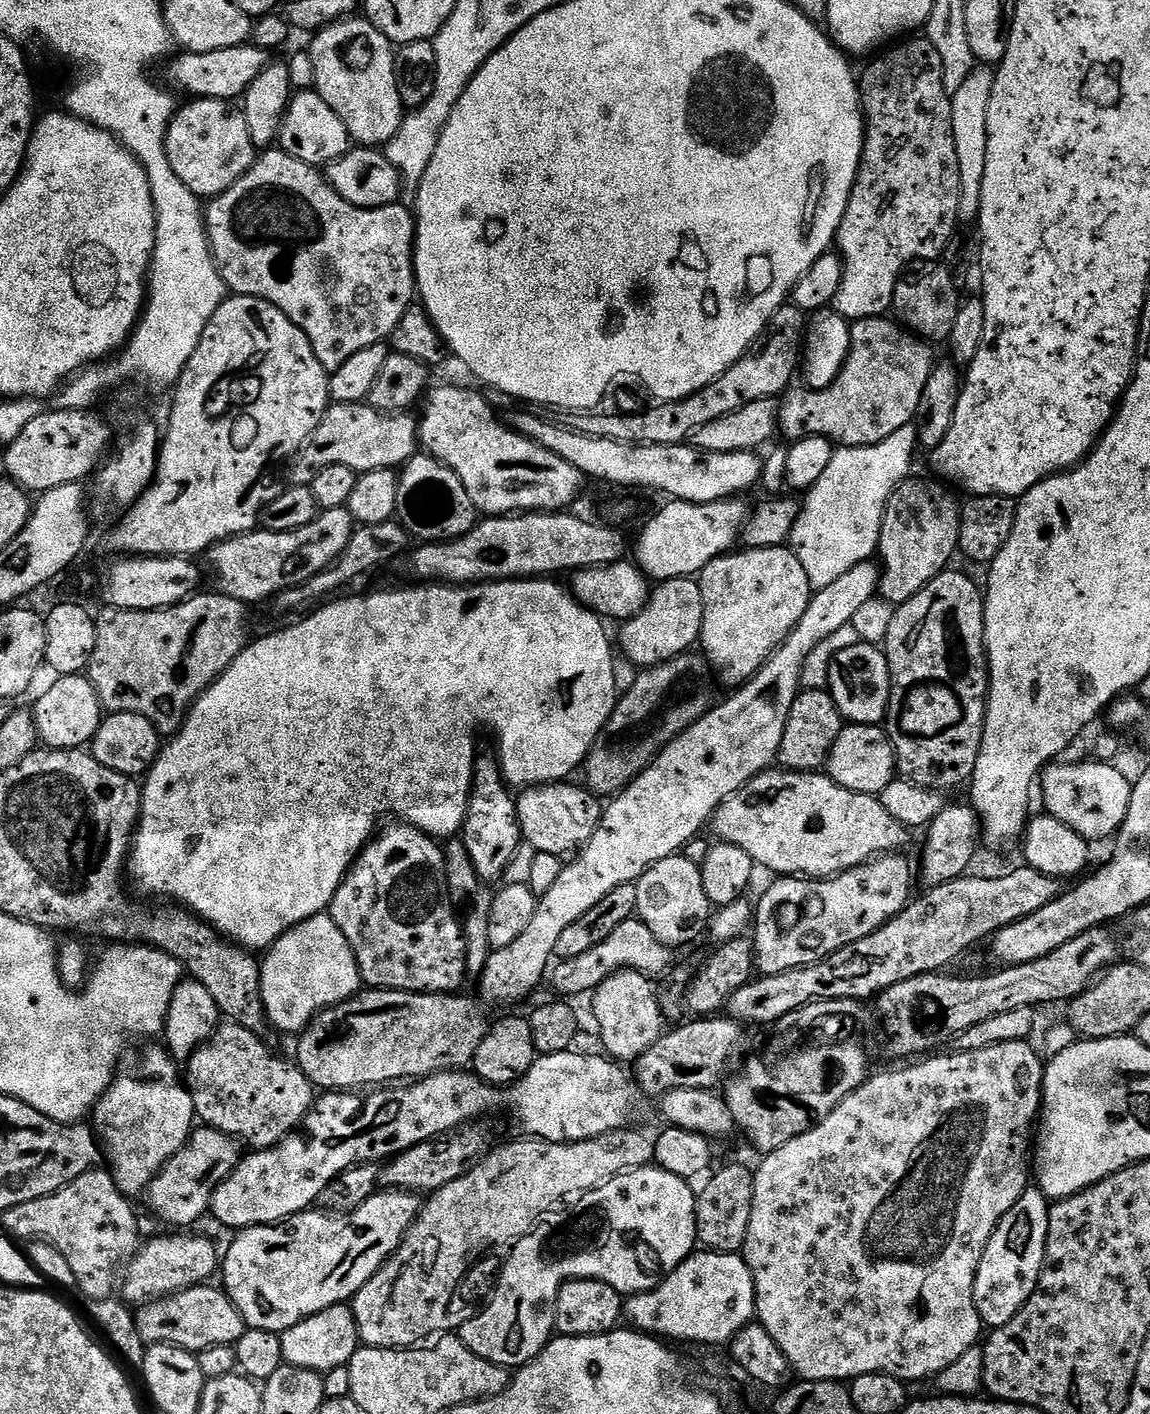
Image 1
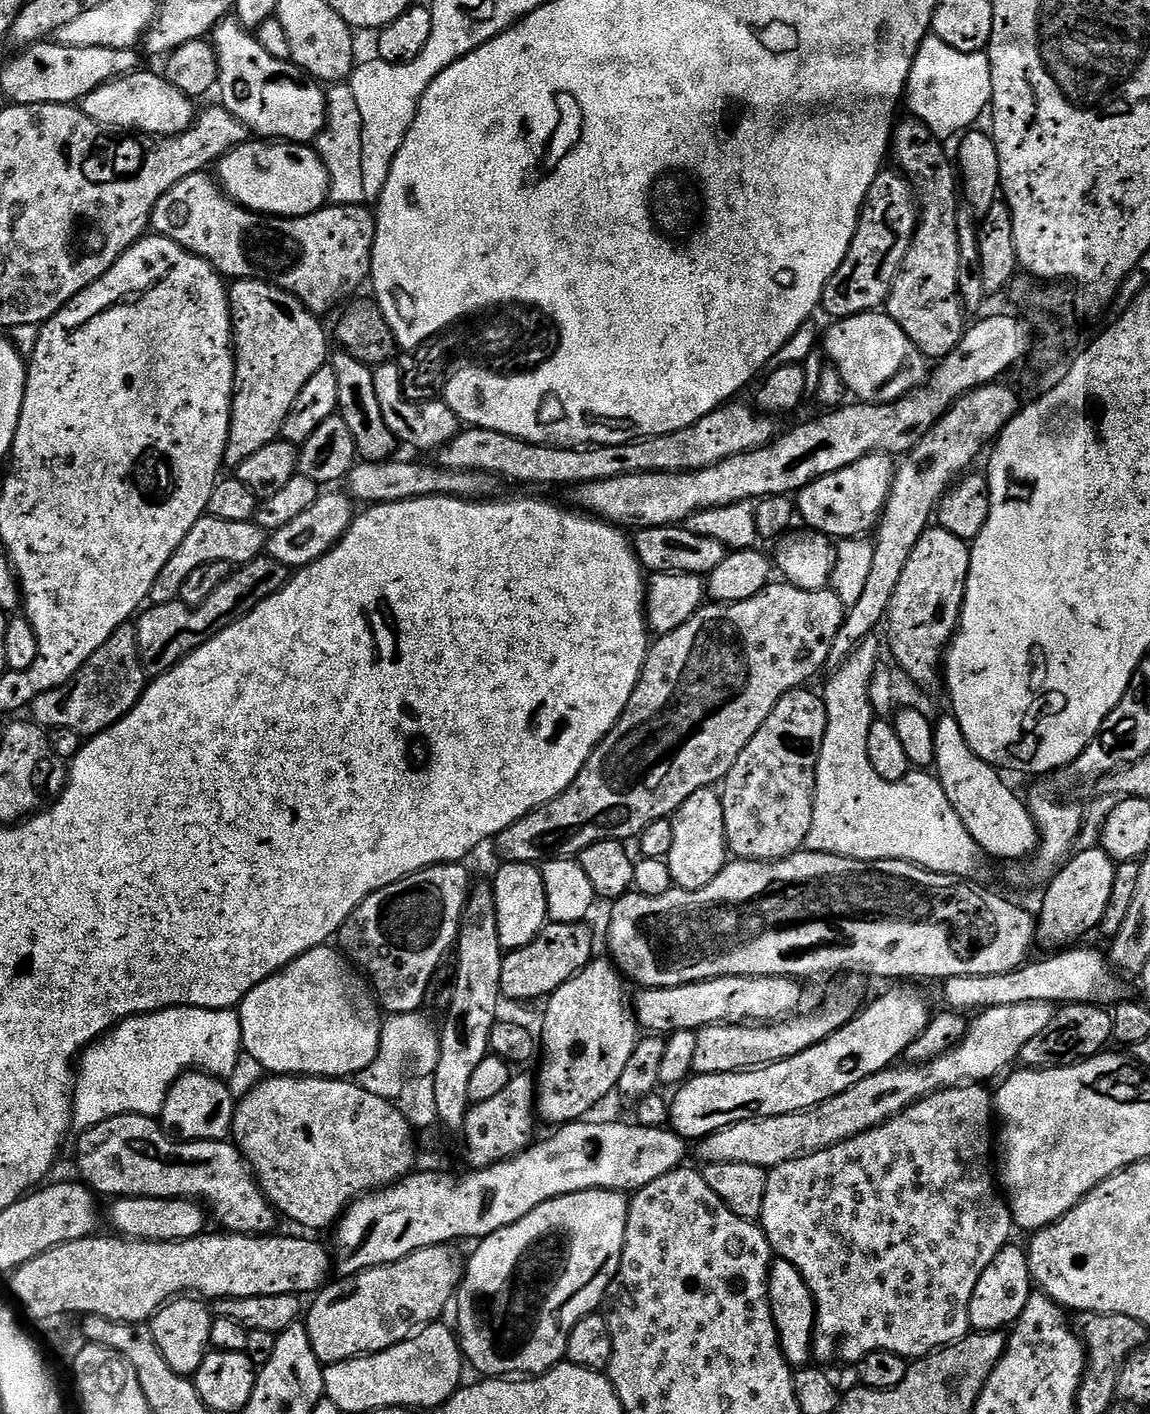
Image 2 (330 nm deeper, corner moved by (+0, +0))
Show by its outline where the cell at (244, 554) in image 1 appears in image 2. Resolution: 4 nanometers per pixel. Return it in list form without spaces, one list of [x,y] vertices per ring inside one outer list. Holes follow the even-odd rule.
[[[207,514],[201,516],[200,521],[190,530],[190,534],[186,534],[186,538],[182,538],[178,550],[174,550],[174,554],[170,554],[170,562],[166,562],[166,566],[162,566],[162,574],[158,574],[158,578],[154,578],[154,586],[150,590],[148,600],[152,604],[165,604],[171,600],[181,599],[180,591],[183,590],[184,583],[199,568],[206,567],[208,563],[239,566],[250,562],[254,558],[265,555],[268,538],[269,533],[252,520],[222,522],[222,518],[214,518]]]

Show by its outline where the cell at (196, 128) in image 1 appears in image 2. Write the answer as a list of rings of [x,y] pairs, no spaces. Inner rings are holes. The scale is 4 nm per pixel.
[[[137,70],[98,86],[98,90],[86,94],[82,110],[104,128],[125,128],[125,133],[139,134],[144,138],[177,136],[185,132],[198,115],[198,108],[192,105],[195,104],[193,97],[182,94],[182,90],[178,90],[178,86],[171,84],[159,71],[144,71]]]

